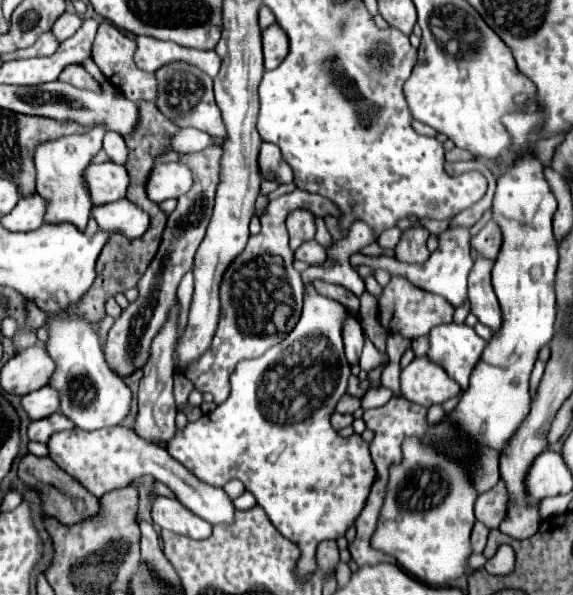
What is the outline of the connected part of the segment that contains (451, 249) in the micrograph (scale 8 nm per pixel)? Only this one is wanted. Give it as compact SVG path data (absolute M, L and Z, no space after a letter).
M448 227L444 233L438 235L438 249L434 253L430 253L430 257L424 263L404 263L404 261L396 261L396 257L388 257L388 255L378 255L378 257L368 257L368 255L354 255L350 259L352 265L370 265L374 269L384 269L390 275L402 275L408 281L412 281L414 285L418 285L424 291L430 293L438 293L442 295L448 303L452 303L454 307L460 307L466 301L466 279L468 273L472 269L472 257L470 257L470 229L468 227Z

